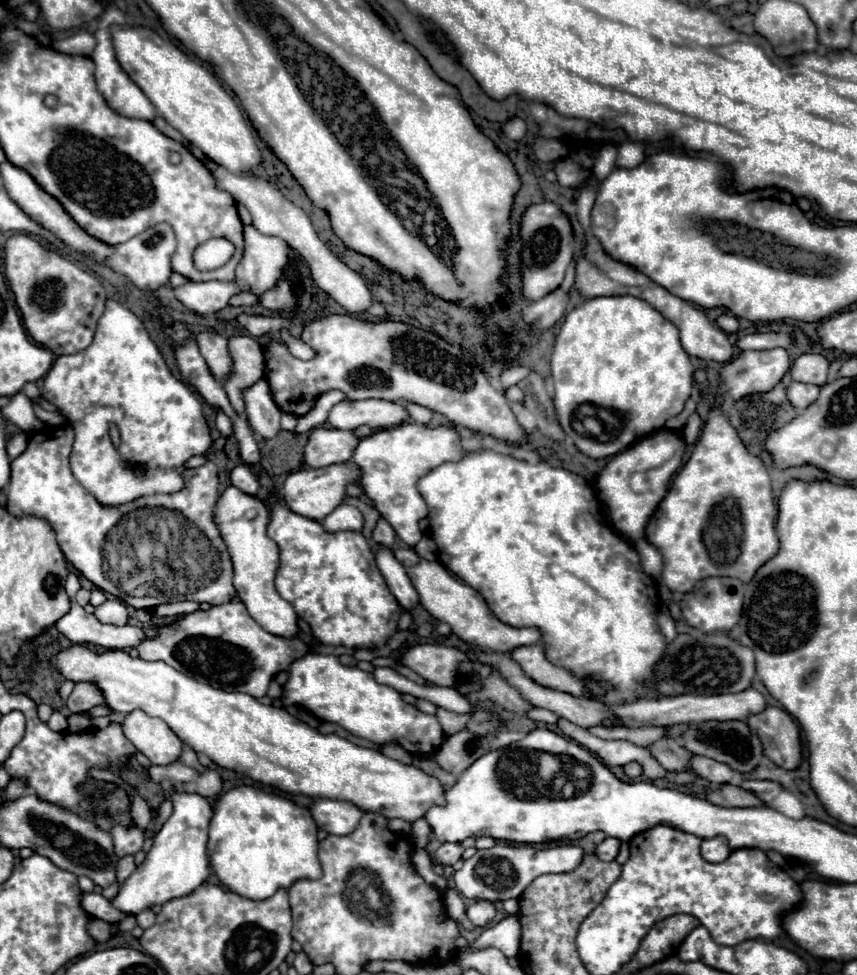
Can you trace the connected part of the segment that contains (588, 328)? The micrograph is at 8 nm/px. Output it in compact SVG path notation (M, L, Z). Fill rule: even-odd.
M598 296L590 298L584 304L576 306L566 314L562 330L554 344L552 354L552 380L554 380L554 406L558 412L560 426L574 440L574 444L590 458L608 458L622 452L632 442L648 436L654 430L660 430L664 422L682 412L684 402L690 398L694 384L694 368L690 356L684 352L678 336L678 328L660 316L656 308L636 296ZM580 404L598 404L604 408L622 410L628 414L628 424L616 440L600 444L598 440L588 440L572 428L572 415Z

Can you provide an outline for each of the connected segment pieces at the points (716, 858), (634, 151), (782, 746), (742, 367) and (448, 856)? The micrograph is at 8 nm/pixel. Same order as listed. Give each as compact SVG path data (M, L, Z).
M716 836L716 838L702 840L702 844L700 844L700 852L702 852L702 858L704 858L704 860L716 864L716 862L722 862L722 860L728 858L730 848L728 848L726 838Z
M622 142L622 144L618 146L618 160L616 160L616 166L620 166L620 168L636 168L636 164L640 164L642 160L644 160L642 144Z
M768 706L764 712L750 716L748 726L760 736L764 754L780 768L794 770L802 762L800 728L794 718L776 706Z
M784 348L744 350L738 358L724 364L720 392L732 400L746 394L768 392L790 368L790 358Z
M446 842L432 854L432 860L436 864L450 864L452 866L454 862L458 862L462 858L462 852L464 852L464 846L460 842L454 842L454 844Z

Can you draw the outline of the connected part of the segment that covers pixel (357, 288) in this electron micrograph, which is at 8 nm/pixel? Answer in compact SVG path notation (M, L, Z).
M218 166L216 172L212 172L218 188L230 192L234 196L234 200L238 204L244 204L250 214L252 214L252 226L268 236L280 236L288 246L296 248L300 252L300 256L308 262L310 266L310 274L312 280L320 286L320 290L324 290L326 294L330 294L346 312L350 314L364 314L372 302L372 294L364 282L364 278L350 270L344 262L340 262L330 250L328 246L318 238L316 230L312 228L312 222L308 220L306 212L298 206L294 206L290 200L284 198L284 194L272 186L270 182L252 176L252 174L232 174L228 170L224 170L222 166Z

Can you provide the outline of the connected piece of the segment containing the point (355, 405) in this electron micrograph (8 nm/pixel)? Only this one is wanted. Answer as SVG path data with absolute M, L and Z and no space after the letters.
M358 400L340 402L328 414L328 424L338 430L354 430L362 424L372 430L400 426L408 420L408 410L400 402L388 400Z

